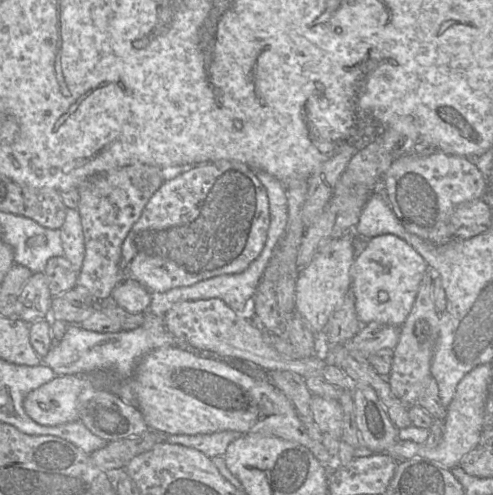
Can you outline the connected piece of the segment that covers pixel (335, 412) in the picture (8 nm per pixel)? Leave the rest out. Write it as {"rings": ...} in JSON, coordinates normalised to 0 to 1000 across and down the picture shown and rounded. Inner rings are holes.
{"rings":[[[635,798],[631,812],[629,812],[629,820],[631,820],[633,844],[635,844],[637,853],[641,855],[641,859],[645,861],[645,865],[649,867],[649,871],[653,875],[667,875],[680,885],[690,881],[692,891],[696,891],[694,889],[694,881],[696,881],[696,830],[694,830],[694,822],[692,822],[688,810],[677,808],[677,806],[661,806],[661,804],[653,804],[653,802]]]}

